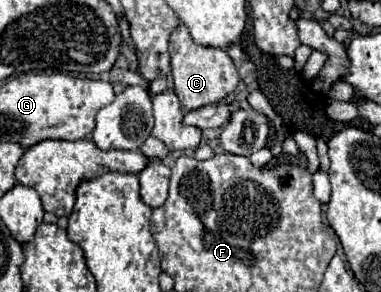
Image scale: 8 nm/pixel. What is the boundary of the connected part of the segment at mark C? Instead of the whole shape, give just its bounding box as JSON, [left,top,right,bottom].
[170,25,240,109]

